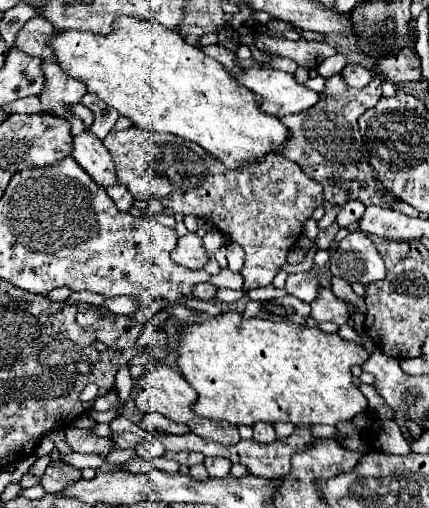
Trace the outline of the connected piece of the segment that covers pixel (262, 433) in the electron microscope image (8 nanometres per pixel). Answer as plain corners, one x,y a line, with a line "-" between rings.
256,423
254,425
254,439
260,441
260,443
270,443
276,439
276,433
274,433
274,425
272,423

